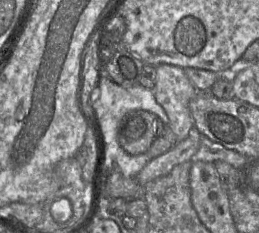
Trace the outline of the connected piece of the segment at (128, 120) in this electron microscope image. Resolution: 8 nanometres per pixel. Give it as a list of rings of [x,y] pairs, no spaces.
[[[145,110],[127,112],[119,122],[118,142],[130,155],[146,153],[164,128],[163,121]]]

